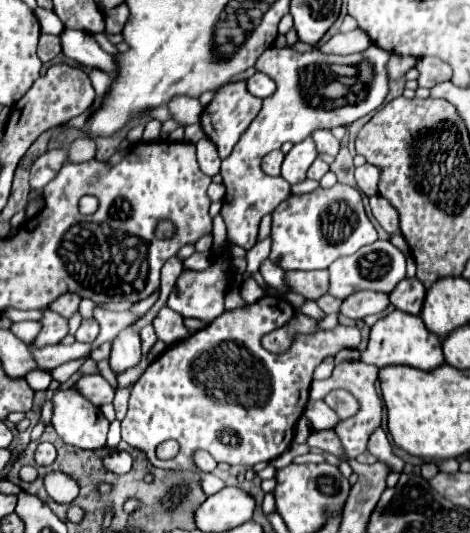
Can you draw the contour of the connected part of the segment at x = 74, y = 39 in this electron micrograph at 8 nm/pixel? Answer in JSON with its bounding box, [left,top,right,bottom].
[60,29,114,73]

